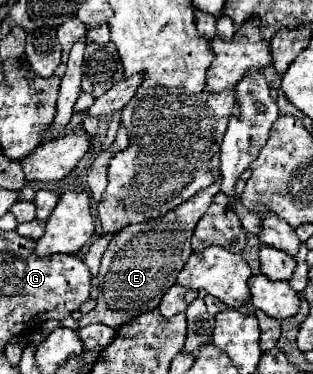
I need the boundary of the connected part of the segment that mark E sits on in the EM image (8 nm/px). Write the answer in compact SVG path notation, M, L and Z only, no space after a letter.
M219 152L213 154L209 164L211 164L211 172L215 174L215 182L209 188L203 188L185 204L173 208L165 216L153 218L143 224L133 224L113 236L101 258L101 268L97 274L99 280L97 304L91 312L79 318L79 328L93 322L101 322L117 328L121 324L127 324L141 312L149 312L159 306L163 294L175 284L177 272L185 266L185 260L191 256L191 234L195 224L213 204L213 196L221 190Z

